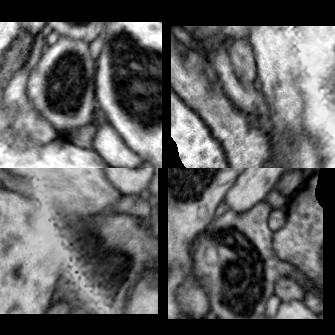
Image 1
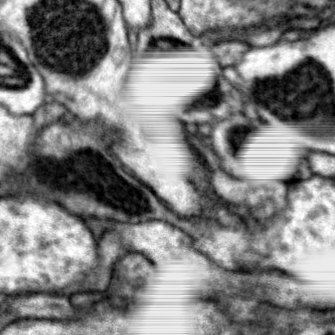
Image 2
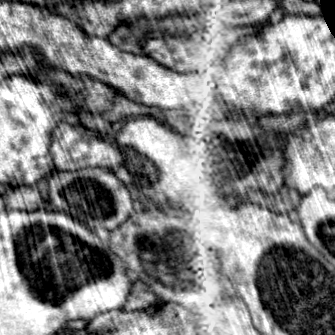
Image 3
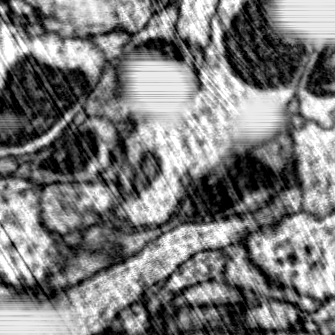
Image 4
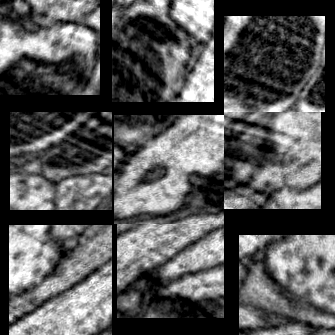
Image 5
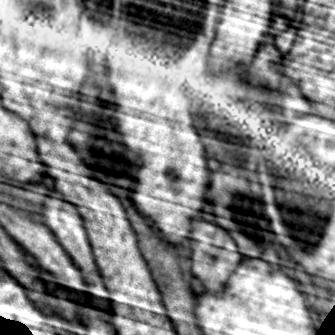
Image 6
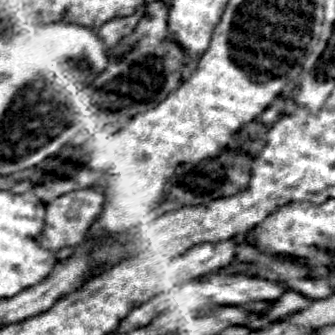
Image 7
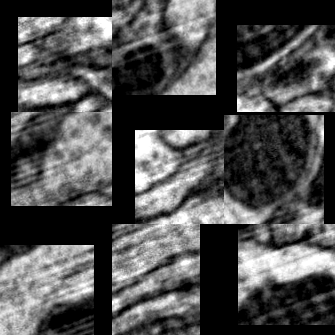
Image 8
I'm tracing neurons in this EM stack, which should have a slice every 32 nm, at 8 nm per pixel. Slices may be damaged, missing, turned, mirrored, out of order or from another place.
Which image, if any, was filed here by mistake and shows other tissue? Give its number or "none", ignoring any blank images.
none

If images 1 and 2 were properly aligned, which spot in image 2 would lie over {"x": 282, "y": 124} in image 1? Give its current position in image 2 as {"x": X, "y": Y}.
{"x": 205, "y": 283}

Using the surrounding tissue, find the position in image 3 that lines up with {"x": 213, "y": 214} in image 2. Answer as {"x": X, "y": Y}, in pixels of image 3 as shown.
{"x": 114, "y": 126}

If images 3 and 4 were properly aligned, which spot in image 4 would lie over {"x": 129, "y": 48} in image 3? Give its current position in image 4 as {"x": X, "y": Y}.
{"x": 157, "y": 285}

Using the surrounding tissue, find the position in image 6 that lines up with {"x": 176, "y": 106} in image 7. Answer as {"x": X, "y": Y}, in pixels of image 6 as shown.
{"x": 176, "y": 111}

